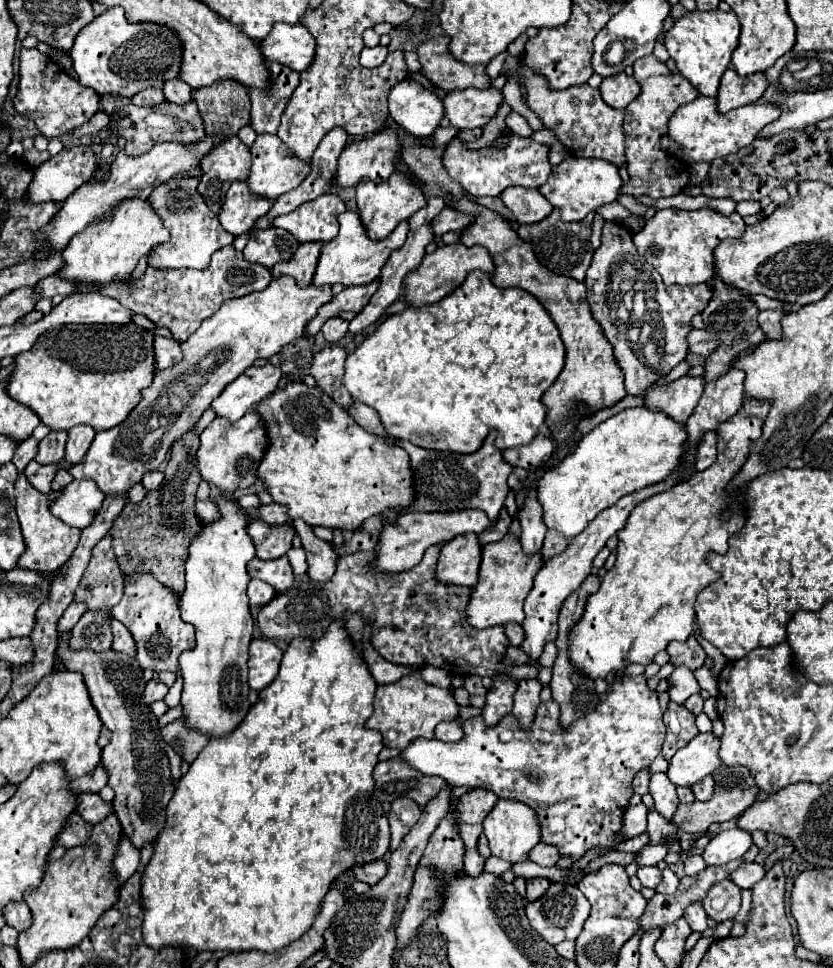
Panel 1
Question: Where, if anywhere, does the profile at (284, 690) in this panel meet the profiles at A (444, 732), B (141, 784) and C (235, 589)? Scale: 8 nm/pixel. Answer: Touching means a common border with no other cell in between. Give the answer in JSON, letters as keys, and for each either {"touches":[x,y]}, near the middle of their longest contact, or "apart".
{"A":"apart","B":{"touches":[165,814]},"C":{"touches":[236,727]}}

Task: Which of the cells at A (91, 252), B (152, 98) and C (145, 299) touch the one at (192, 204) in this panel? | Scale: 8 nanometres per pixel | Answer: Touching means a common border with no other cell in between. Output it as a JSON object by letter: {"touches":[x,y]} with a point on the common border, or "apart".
{"A":{"touches":[163,225]},"B":"apart","C":{"touches":[188,267]}}

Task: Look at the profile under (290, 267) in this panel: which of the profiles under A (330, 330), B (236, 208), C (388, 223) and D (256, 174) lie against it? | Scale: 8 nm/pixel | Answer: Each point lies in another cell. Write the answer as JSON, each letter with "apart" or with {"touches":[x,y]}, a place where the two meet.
{"A":"apart","B":"apart","C":"apart","D":"apart"}

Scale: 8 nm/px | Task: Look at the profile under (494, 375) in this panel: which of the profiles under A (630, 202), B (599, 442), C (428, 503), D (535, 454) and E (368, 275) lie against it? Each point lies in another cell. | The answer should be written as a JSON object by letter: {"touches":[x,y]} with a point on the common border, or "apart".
{"A":"apart","B":"apart","C":{"touches":[436,450]},"D":{"touches":[522,444]},"E":"apart"}

